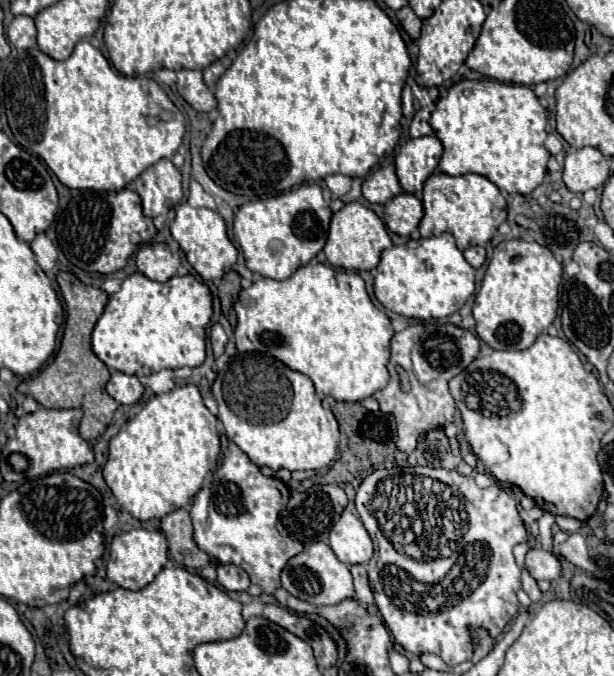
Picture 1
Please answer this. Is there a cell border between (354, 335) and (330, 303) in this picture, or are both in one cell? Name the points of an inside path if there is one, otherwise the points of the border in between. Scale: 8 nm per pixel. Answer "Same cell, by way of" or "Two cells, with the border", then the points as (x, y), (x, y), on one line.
Same cell, by way of (341, 318)

